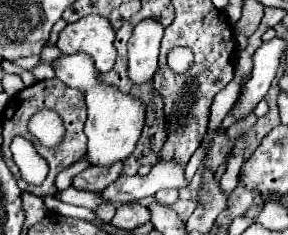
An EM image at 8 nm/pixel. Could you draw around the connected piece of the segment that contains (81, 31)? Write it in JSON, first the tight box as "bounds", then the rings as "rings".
{"bounds":[57,16,117,72],"rings":[[[85,16],[73,24],[67,24],[59,32],[57,48],[63,54],[85,52],[93,58],[99,72],[109,72],[115,64],[117,50],[113,46],[115,32],[101,16]]]}

